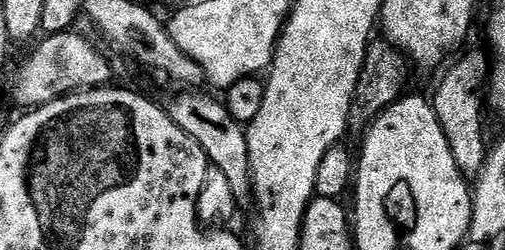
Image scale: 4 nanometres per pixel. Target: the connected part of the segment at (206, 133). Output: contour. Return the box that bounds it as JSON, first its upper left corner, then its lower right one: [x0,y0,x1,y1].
[167,92,253,204]

